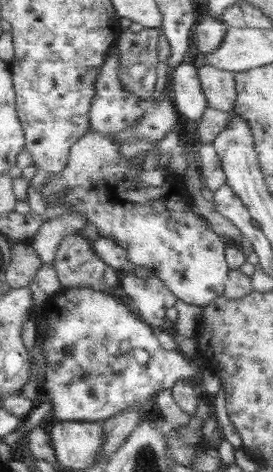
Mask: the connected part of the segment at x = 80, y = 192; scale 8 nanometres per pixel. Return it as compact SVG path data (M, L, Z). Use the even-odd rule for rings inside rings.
M92 130L72 146L67 166L58 175L45 178L41 195L49 203L47 207L60 203L71 206L72 211L83 213L87 221L95 225L100 237L115 239L127 251L129 263L135 267L153 269L178 300L195 306L207 306L224 294L229 283L230 268L224 254L229 242L223 240L206 219L203 220L193 212L192 198L186 191L182 175L169 172L166 181L159 186L140 185L135 182L142 168L134 167L132 162L133 157L127 158L119 154L119 145L111 135L105 136Z

